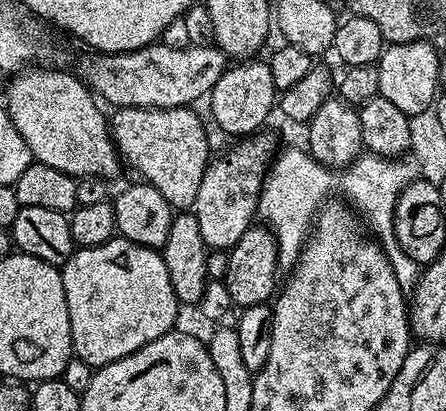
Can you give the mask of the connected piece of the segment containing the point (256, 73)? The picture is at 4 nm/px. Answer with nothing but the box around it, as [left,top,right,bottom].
[206,58,278,138]

